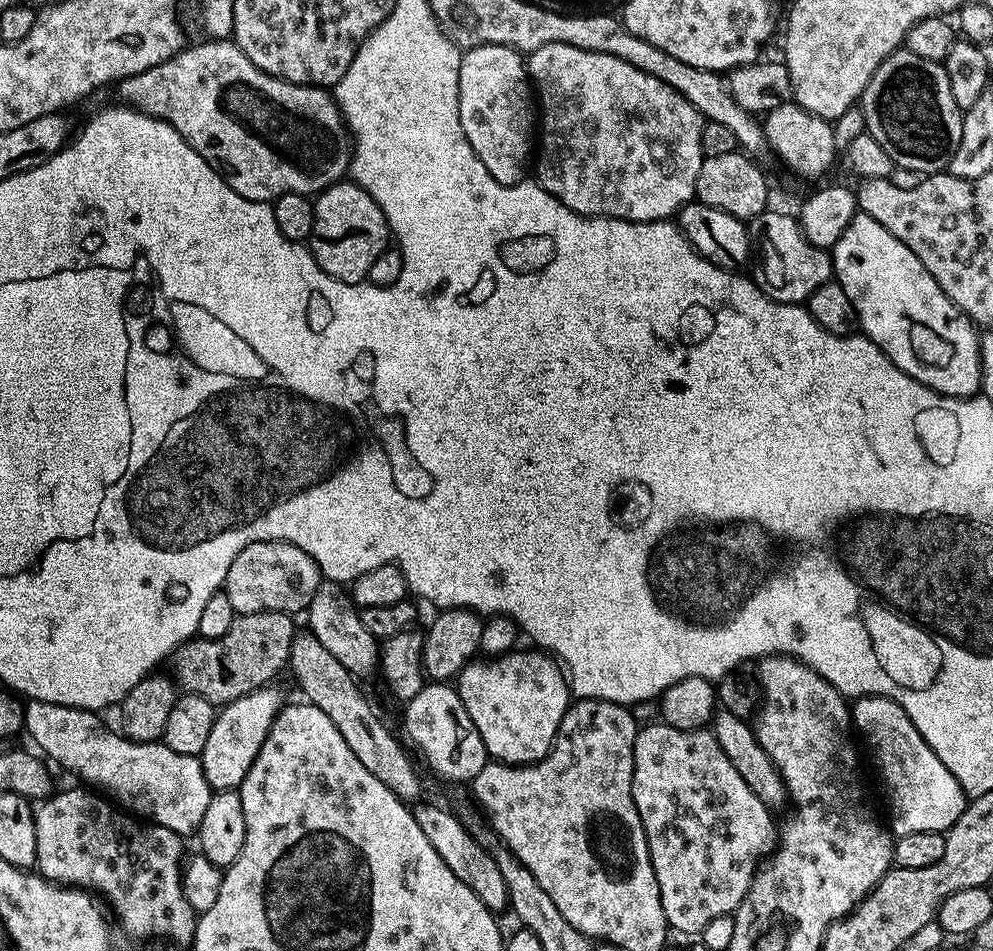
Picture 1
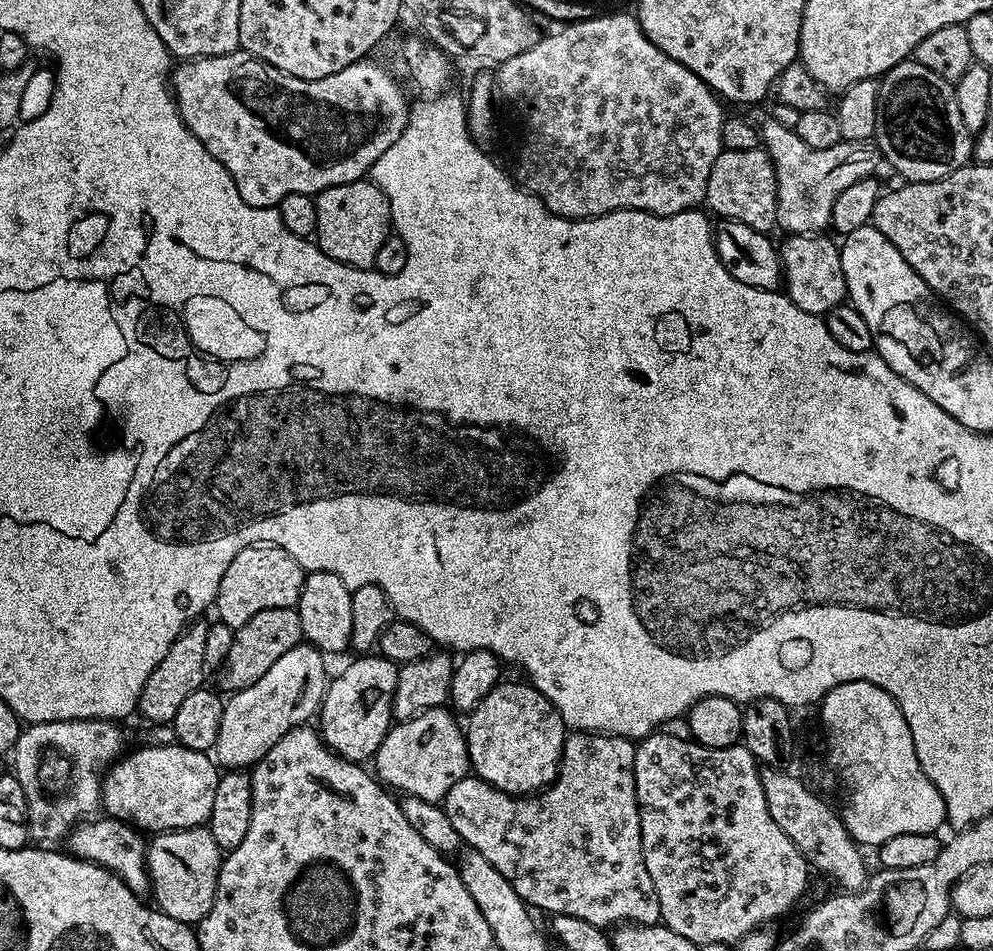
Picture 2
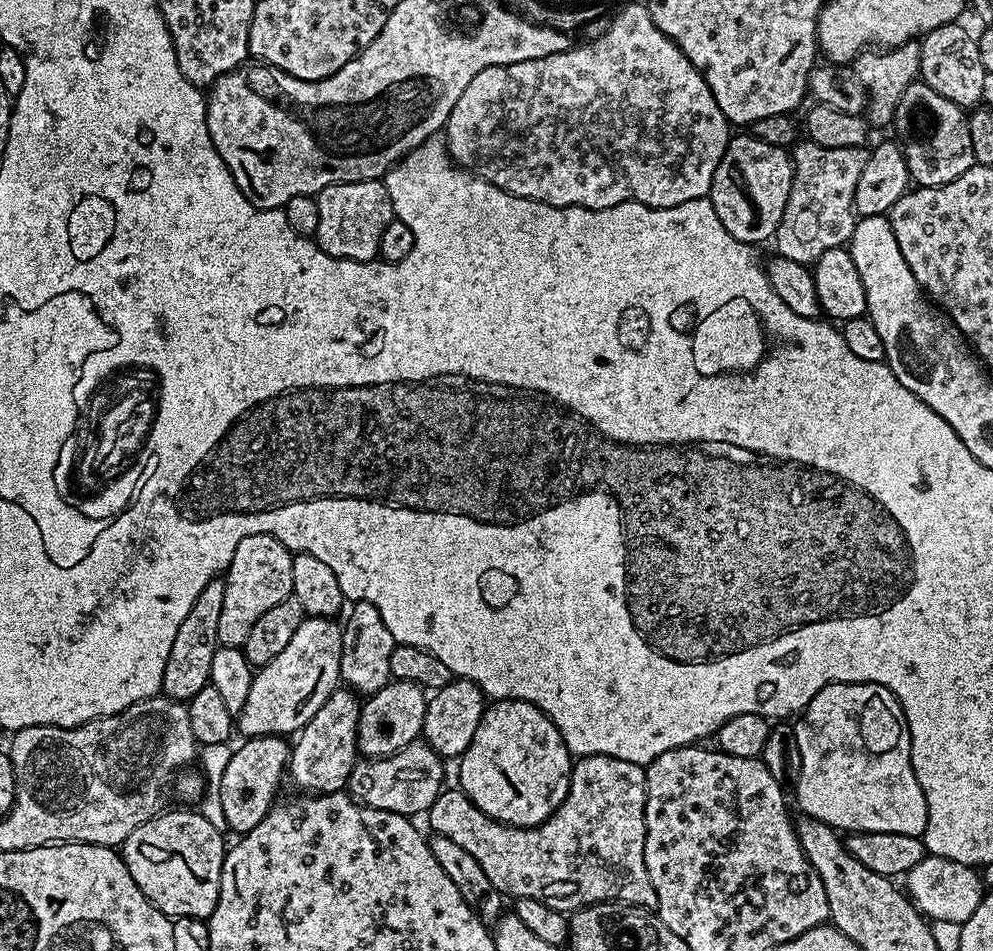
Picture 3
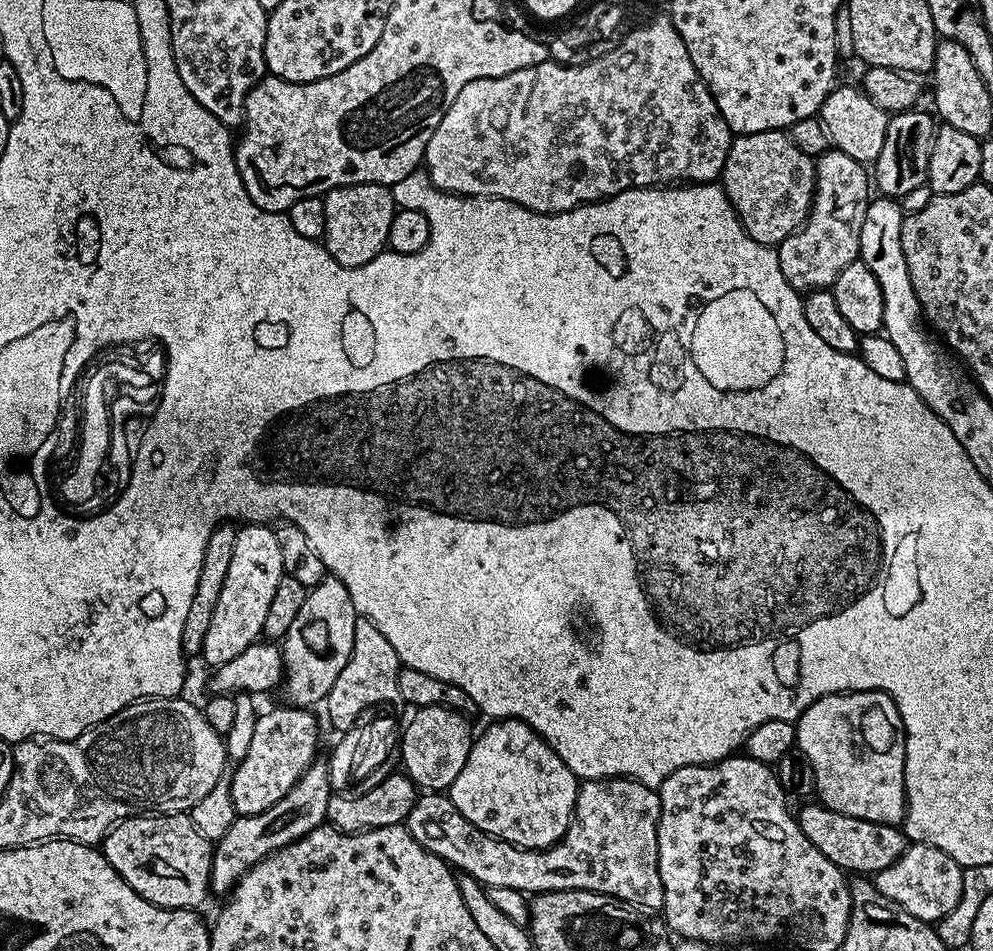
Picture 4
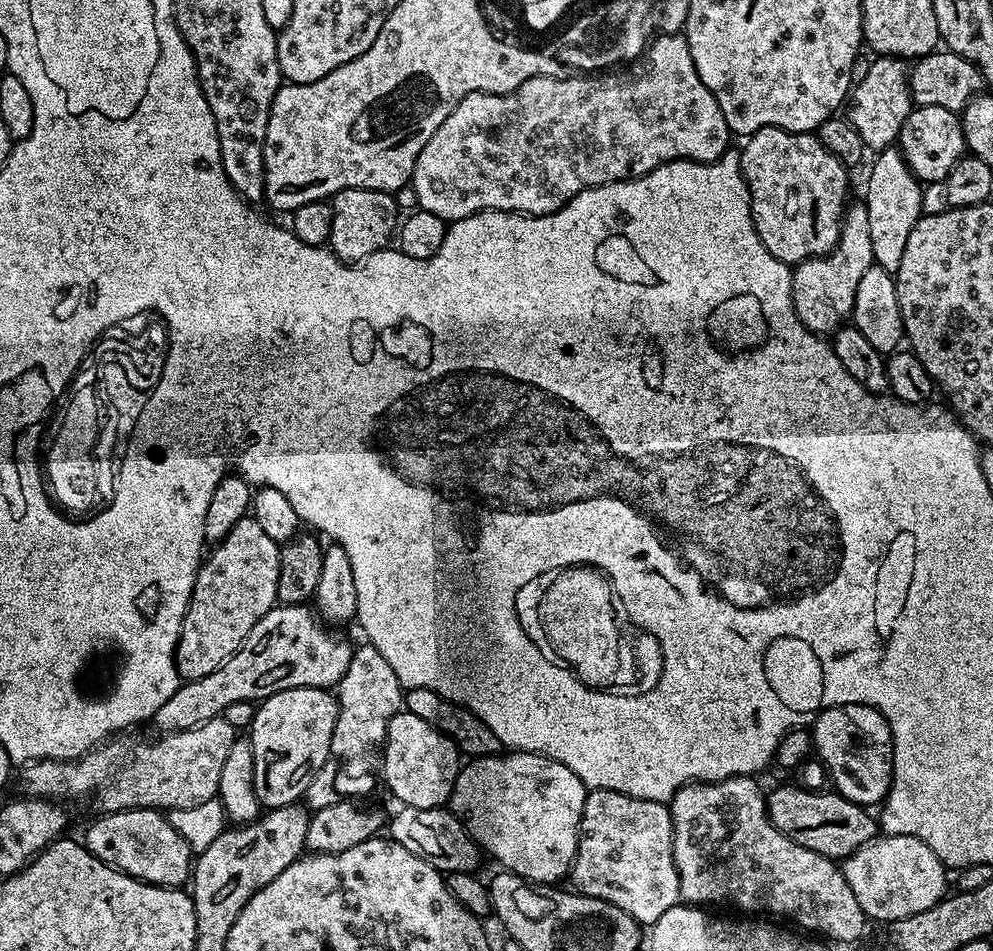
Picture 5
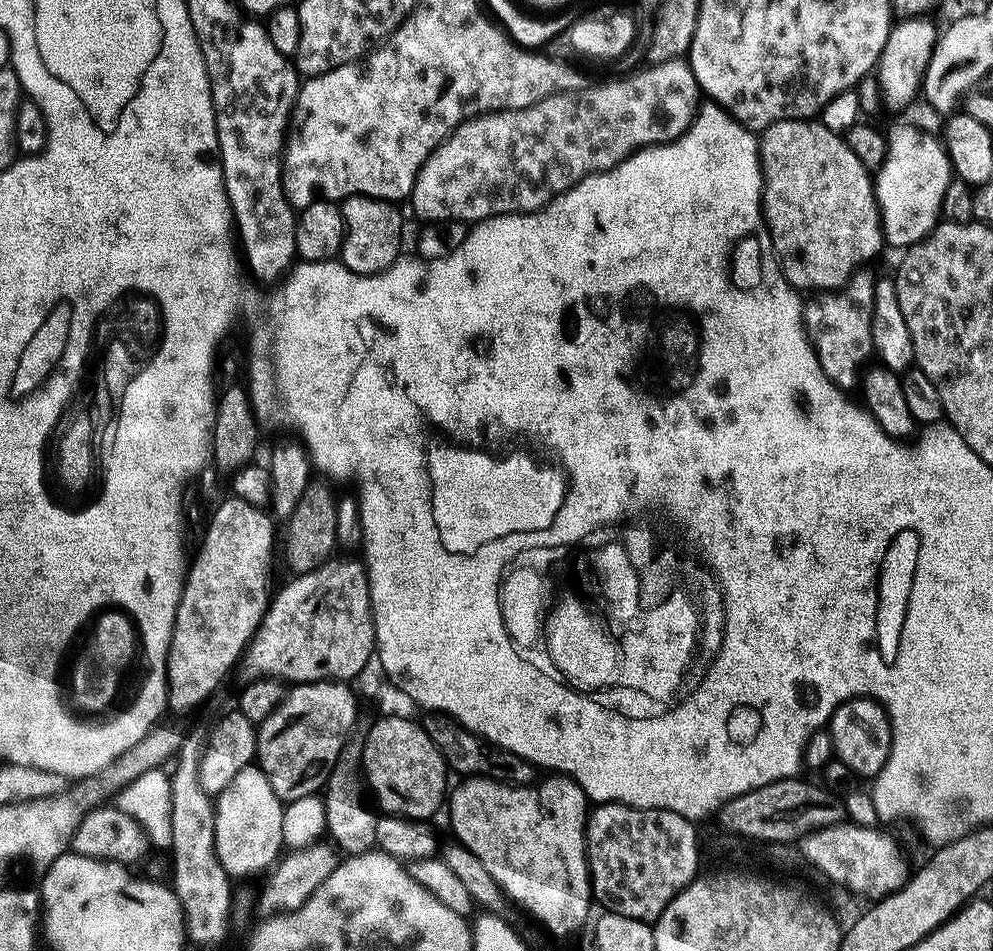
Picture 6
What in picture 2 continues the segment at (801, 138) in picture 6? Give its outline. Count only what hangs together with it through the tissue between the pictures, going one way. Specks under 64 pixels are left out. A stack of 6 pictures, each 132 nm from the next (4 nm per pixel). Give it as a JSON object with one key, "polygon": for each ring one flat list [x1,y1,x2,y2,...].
{"polygon":[[763,147,721,151,710,170,704,198,707,207,717,212,717,217,737,220,759,232,771,233,777,227,776,171]]}

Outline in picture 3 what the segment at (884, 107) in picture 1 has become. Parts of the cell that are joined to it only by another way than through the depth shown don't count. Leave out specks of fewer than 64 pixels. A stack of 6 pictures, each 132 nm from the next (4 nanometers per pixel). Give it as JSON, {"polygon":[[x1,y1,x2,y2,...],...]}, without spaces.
{"polygon":[[923,82,906,86,906,94,902,94,896,107,895,128,894,136,904,151,909,177,919,187,933,188,954,182,958,174,966,174,976,163,965,109,950,102,950,98,942,98,938,90,930,90]]}

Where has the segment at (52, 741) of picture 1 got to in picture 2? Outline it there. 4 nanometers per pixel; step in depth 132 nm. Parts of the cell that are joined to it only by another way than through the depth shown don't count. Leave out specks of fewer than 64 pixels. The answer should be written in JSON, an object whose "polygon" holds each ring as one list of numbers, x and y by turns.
{"polygon":[[170,742,168,746,148,746,129,751,112,765,101,783,101,807,111,819,123,820,134,828,152,834,204,826,214,806,220,770,209,753,190,750]]}

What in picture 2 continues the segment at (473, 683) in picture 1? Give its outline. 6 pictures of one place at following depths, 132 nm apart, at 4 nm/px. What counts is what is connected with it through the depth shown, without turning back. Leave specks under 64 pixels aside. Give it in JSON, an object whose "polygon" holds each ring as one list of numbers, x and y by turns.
{"polygon":[[496,684,467,720,468,763,481,780,511,796,535,794,555,780,566,729,555,706,531,684]]}

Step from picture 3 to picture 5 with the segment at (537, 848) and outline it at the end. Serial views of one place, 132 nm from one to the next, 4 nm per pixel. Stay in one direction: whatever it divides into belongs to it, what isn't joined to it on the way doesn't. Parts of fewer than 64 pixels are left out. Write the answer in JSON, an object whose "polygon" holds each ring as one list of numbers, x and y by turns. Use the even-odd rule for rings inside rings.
{"polygon":[[614,790,589,791,580,823,580,841,570,873,571,887,577,893,613,903,630,914,641,926,651,926,666,910,681,903,678,866,674,864,674,826,671,807,663,800,643,800],[407,806,399,809,401,812,396,817,391,817,390,828,392,824,391,839,397,840,402,846,406,846,406,850,410,850,410,854,418,854,418,858,422,858,426,862,430,862,430,866,434,866,439,872,451,874,454,872,470,872,475,873,476,867,480,864,480,856,482,857,482,849,471,834,464,829,464,823,456,816,456,813,443,808,409,808]]}

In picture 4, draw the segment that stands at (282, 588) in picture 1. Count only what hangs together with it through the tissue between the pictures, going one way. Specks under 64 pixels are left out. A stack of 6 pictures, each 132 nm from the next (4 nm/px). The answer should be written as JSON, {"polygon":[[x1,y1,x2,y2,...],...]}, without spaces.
{"polygon":[[245,523,237,531,230,571,226,574,226,582,222,582,222,594,218,594,218,606,214,606,214,616,210,618,210,628,206,630,206,638,199,651,199,655,204,656,205,662,209,664,209,669,218,669,233,658,238,658,242,650,261,639,266,622,266,610,270,610,270,602,274,602,278,582,284,575,282,550,279,549,275,531,268,524]]}

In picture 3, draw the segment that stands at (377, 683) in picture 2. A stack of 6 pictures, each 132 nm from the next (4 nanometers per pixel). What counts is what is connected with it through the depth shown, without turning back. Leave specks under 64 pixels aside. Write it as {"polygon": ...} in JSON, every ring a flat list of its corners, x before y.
{"polygon":[[337,687,330,698,322,702,318,714,314,714,314,718,310,718,310,722,295,733,286,772,290,780,292,776,293,782,300,787,301,793,325,796,347,789,352,768,358,762,356,735,360,729,361,707,361,697,351,688]]}

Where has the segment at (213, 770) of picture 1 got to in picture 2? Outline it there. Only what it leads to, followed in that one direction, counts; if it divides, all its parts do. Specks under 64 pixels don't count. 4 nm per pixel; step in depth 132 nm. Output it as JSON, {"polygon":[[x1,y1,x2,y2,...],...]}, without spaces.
{"polygon":[[301,642,294,650,282,654,254,686,246,686,225,699,222,710,222,726,218,726,218,742,214,749,217,765,228,770,248,770,265,756,290,730,307,725,317,715,324,701,330,672,324,669,325,653,307,642]]}

